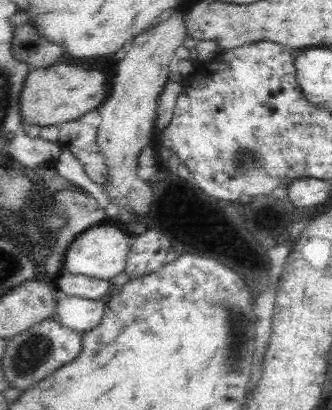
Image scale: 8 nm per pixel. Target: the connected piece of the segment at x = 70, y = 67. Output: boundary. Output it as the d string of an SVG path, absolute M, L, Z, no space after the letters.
M62 59L49 67L27 71L19 95L21 123L41 127L78 120L87 112L98 109L107 99L107 73L98 64L83 64Z

